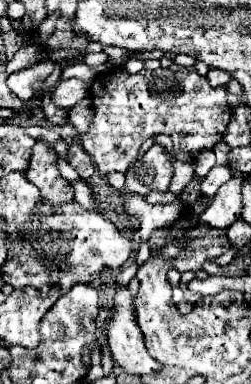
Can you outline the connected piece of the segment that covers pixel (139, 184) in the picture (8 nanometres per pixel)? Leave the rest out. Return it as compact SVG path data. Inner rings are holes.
M153 144L141 160L127 170L127 190L147 196L153 190L167 192L173 176L173 166L161 144Z

